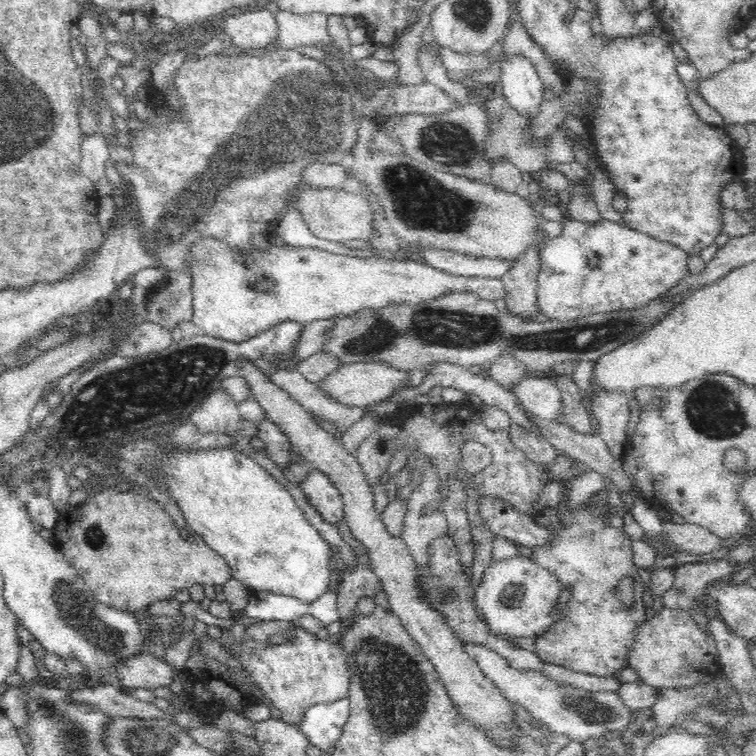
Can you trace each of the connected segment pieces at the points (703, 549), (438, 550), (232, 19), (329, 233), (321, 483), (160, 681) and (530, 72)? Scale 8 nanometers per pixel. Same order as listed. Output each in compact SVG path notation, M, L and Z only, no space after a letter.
M667 519L663 531L668 536L669 542L680 551L685 550L690 554L708 554L721 546L722 538L718 538L703 526L697 524L677 524Z
M444 535L434 539L429 544L429 566L422 568L418 566L417 572L421 574L421 580L418 587L422 591L422 597L446 617L448 627L454 631L454 635L463 642L463 644L474 643L482 645L490 650L498 653L502 658L508 661L512 668L517 668L520 672L524 670L537 670L546 676L555 680L558 684L566 686L578 686L586 690L592 691L610 691L618 692L618 688L623 684L615 676L592 676L586 673L574 672L571 668L566 668L556 664L545 663L536 653L520 648L508 639L500 638L494 633L489 633L486 622L478 617L478 613L474 610L474 597L476 588L469 578L464 566L460 562L458 548L454 543L454 539L450 535Z
M268 9L244 11L236 15L226 13L219 20L219 30L230 36L232 44L241 49L264 48L270 42L275 42L278 36L274 14Z
M303 185L295 192L294 198L292 206L299 210L310 232L318 238L346 244L349 240L369 241L374 234L372 207L362 194L350 194L336 188L314 188Z
M311 469L300 484L307 502L330 524L344 522L344 503L341 492L326 473Z
M140 653L134 658L120 662L114 673L118 675L120 684L127 691L133 688L156 690L170 686L175 678L183 678L183 670L176 671L166 661L150 654Z
M520 55L501 62L500 68L504 96L511 107L529 118L540 113L545 102L545 86L532 62Z

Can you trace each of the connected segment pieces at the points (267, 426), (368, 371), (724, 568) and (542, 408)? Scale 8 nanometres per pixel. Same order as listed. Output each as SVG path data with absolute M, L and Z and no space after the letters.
M265 417L259 422L258 428L257 438L264 442L267 456L269 456L280 469L281 467L286 467L287 464L291 464L289 457L290 442L275 422Z
M362 362L344 366L336 373L324 378L322 382L318 382L318 387L327 392L332 398L335 398L340 404L364 408L387 399L396 388L404 386L409 380L410 374L408 371L391 368L386 362Z
M714 558L674 567L675 582L668 592L664 592L661 600L665 607L685 611L703 606L707 601L704 588L715 581L729 578L737 570L728 558Z
M526 376L512 388L522 407L544 420L560 424L562 418L562 393L552 376L536 378Z

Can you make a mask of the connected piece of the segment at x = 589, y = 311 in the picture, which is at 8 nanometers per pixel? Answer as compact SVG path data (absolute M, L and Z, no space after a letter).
M565 218L563 221L563 230L561 235L553 238L544 238L542 244L539 246L539 258L541 258L541 268L537 276L538 281L538 299L537 304L541 310L541 315L546 316L548 321L570 321L577 320L586 316L591 316L595 313L613 312L618 310L634 310L634 308L642 308L652 300L659 298L661 295L668 293L672 288L676 287L676 284L688 274L688 260L690 260L690 253L682 250L682 248L674 246L673 244L656 240L652 236L648 236L644 232L638 232L626 225L626 223L620 224L610 220L598 220L596 224L588 224L580 220L572 220Z

